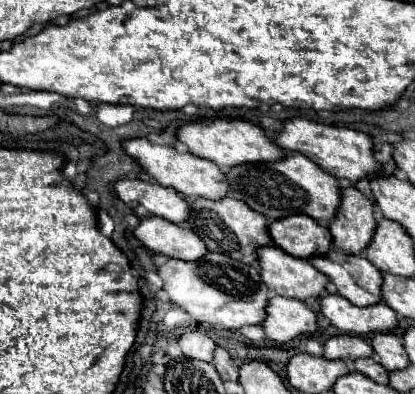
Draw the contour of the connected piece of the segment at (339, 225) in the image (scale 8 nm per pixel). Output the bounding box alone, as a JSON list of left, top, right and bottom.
[329,189,375,253]

